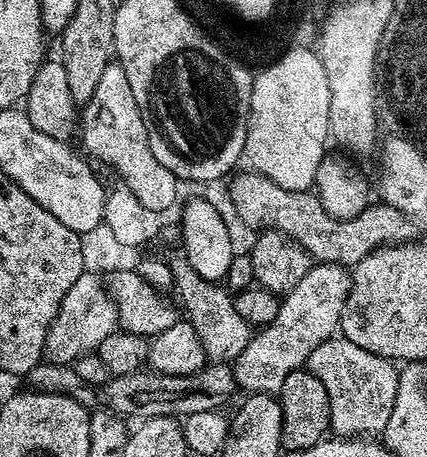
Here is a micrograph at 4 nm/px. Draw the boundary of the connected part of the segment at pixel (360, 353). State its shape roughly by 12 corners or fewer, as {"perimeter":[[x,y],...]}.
{"perimeter":[[344,337],[305,366],[328,393],[330,431],[378,437],[400,372]]}

